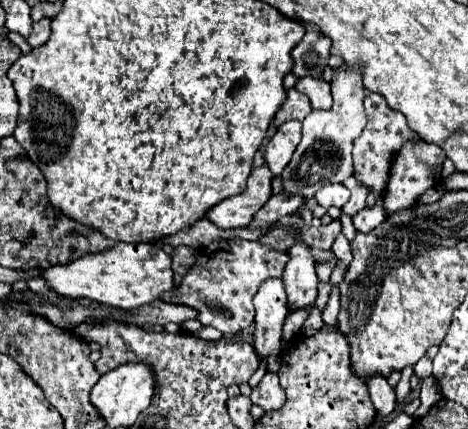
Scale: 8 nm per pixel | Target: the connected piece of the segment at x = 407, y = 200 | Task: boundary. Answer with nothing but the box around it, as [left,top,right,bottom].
[384,139,446,215]

